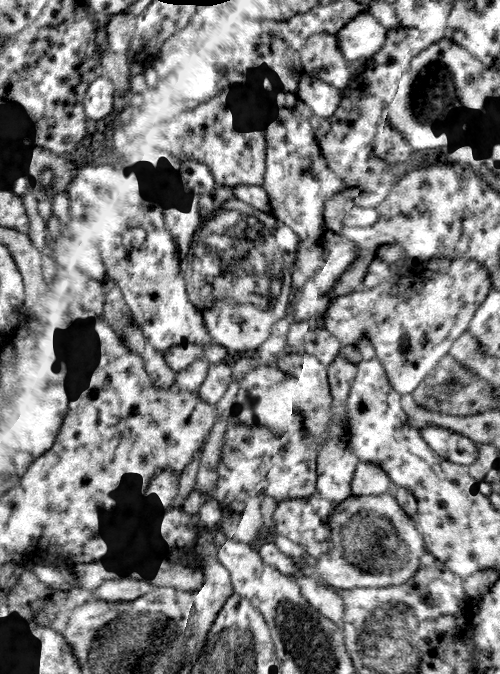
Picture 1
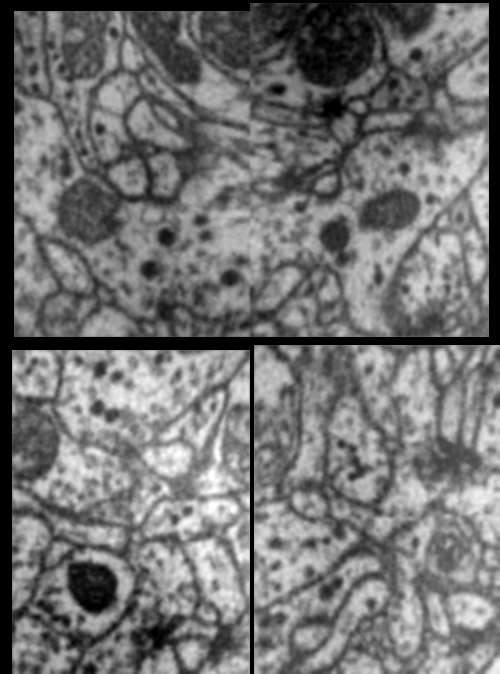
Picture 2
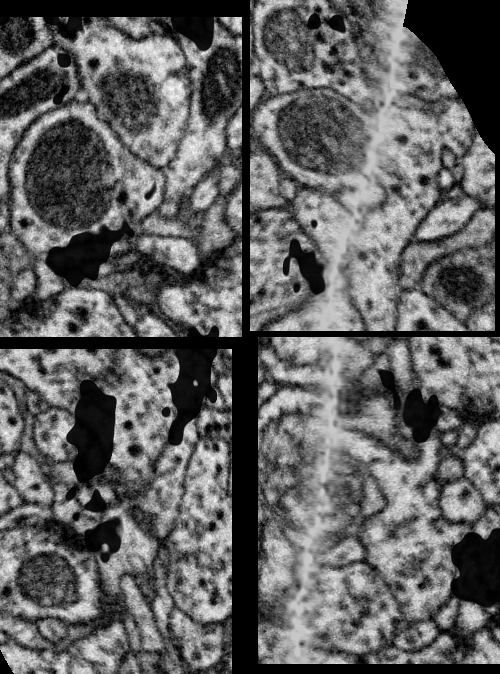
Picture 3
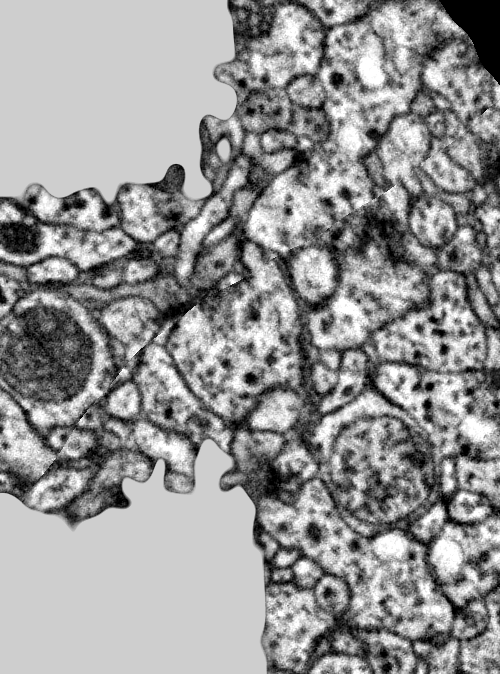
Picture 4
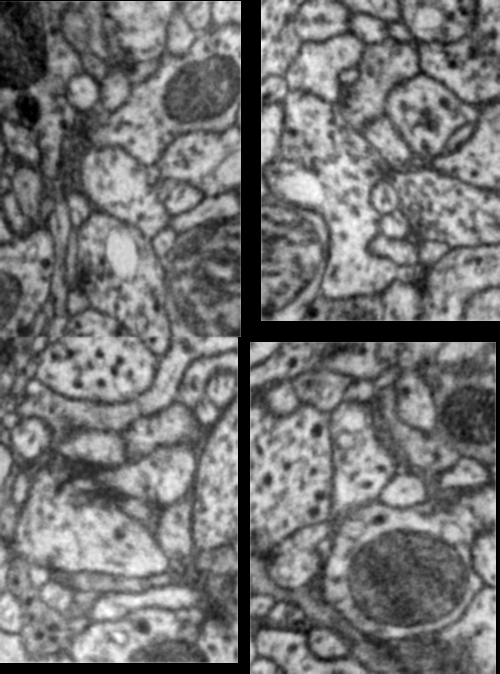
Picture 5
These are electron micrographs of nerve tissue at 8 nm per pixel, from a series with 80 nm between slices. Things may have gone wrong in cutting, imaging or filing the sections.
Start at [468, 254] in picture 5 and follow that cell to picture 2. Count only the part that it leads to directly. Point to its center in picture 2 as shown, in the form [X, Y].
[118, 392]

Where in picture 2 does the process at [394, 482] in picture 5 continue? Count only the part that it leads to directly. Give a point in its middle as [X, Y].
[129, 175]

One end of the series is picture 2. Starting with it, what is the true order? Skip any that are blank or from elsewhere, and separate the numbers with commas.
2, 1, 3, 4, 5

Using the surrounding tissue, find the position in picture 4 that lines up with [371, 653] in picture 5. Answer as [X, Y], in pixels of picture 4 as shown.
[22, 274]

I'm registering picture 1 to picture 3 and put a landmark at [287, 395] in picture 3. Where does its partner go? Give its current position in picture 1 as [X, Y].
[245, 343]

